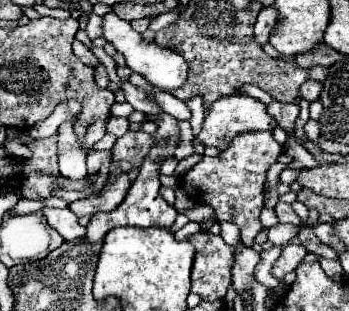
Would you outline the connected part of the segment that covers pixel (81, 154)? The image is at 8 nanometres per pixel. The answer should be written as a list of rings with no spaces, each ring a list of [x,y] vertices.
[[[66,121],[58,127],[58,165],[60,175],[68,179],[84,179],[86,177],[86,151],[96,143],[96,139],[104,137],[106,121],[96,121],[88,127],[82,139],[76,137],[72,123]]]

